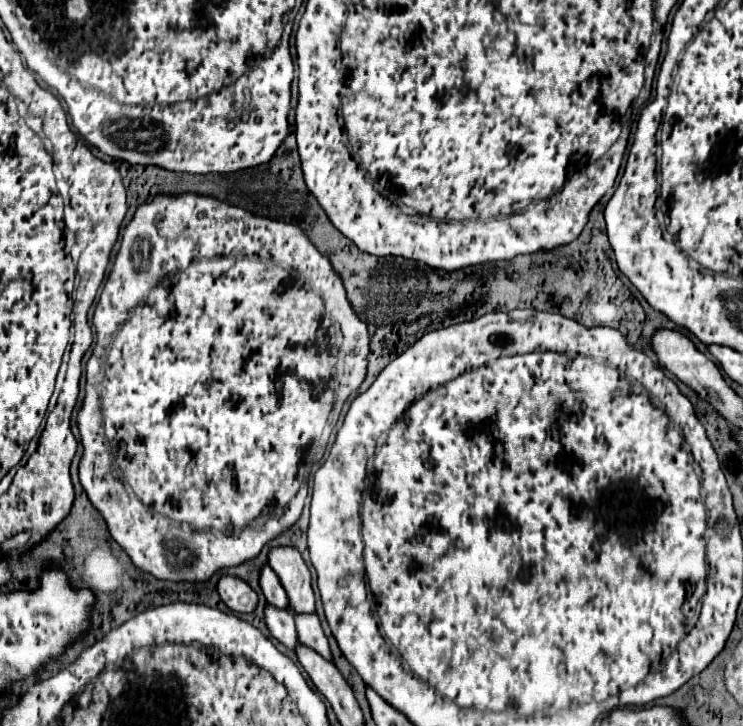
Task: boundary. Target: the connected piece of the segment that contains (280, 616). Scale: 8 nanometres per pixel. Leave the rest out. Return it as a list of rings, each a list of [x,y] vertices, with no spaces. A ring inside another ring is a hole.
[[[273,606],[265,608],[265,622],[269,632],[281,642],[285,644],[289,650],[295,650],[299,644],[297,638],[297,630],[295,630],[295,618],[291,612],[287,610],[277,610]]]

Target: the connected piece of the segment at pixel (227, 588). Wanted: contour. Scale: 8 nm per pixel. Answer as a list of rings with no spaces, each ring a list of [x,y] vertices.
[[[223,576],[217,584],[219,596],[221,600],[233,610],[233,612],[241,612],[241,614],[249,614],[257,608],[257,594],[253,592],[253,588],[243,582],[241,578],[235,576]]]

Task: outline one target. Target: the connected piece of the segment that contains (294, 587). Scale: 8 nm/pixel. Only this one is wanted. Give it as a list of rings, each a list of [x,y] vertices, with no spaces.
[[[273,548],[269,552],[269,566],[277,572],[289,596],[289,606],[297,614],[313,614],[315,598],[311,590],[311,574],[301,554],[295,548]]]

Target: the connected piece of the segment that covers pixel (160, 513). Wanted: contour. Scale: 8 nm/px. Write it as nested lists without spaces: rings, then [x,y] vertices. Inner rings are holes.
[[[193,192],[179,196],[155,194],[151,202],[137,206],[133,220],[123,228],[121,248],[117,250],[115,264],[95,306],[93,324],[97,330],[97,344],[87,360],[85,398],[77,414],[83,444],[79,482],[91,504],[107,522],[113,540],[139,570],[157,580],[171,582],[207,582],[223,568],[257,558],[267,542],[291,528],[300,518],[308,494],[305,478],[309,478],[313,462],[323,458],[343,402],[353,388],[357,388],[357,382],[359,386],[363,384],[367,374],[367,324],[353,310],[341,276],[333,270],[329,258],[311,244],[297,224],[261,218],[213,196]]]

